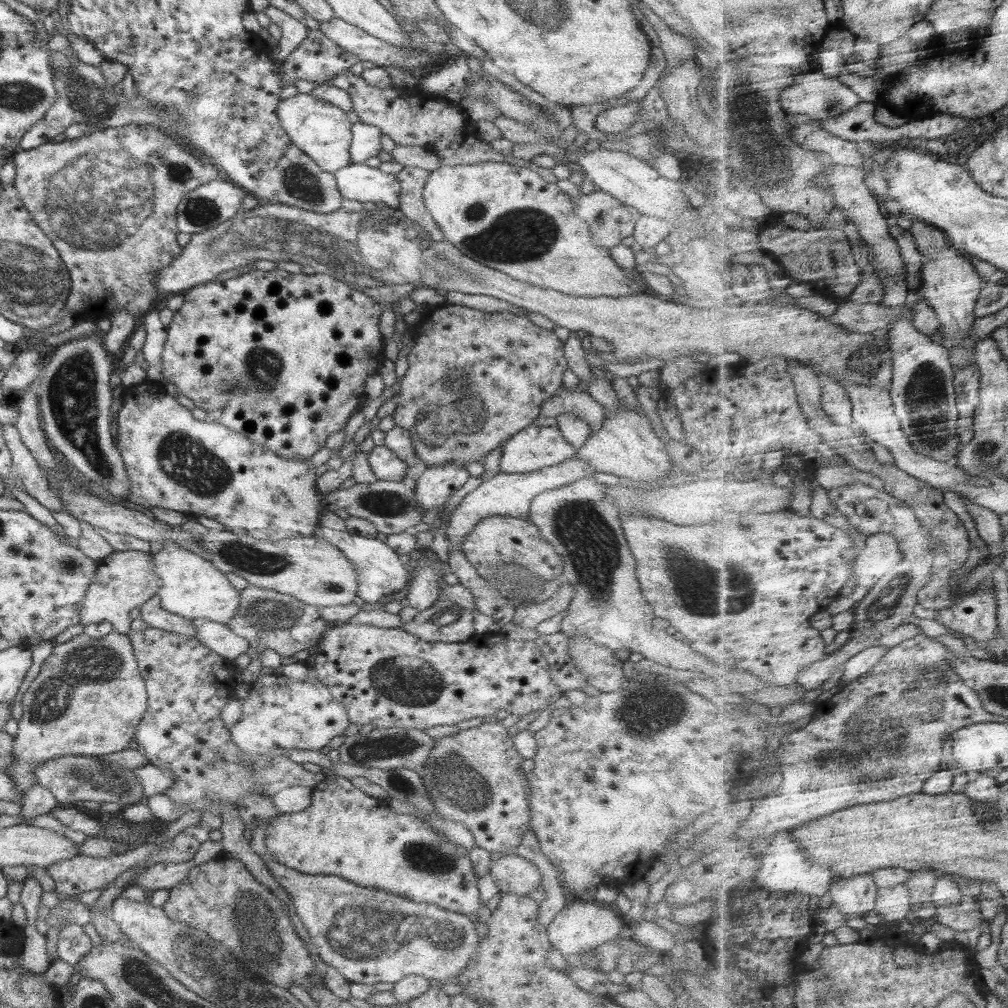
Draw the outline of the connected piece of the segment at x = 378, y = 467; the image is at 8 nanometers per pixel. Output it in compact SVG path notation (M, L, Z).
M386 445L377 446L367 454L370 469L380 480L400 481L409 474L410 467Z

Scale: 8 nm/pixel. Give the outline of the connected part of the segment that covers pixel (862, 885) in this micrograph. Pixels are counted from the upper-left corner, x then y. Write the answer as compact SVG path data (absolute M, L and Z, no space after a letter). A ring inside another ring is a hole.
M870 874L841 877L841 881L833 881L829 895L833 906L845 914L858 914L862 917L877 907L879 886Z

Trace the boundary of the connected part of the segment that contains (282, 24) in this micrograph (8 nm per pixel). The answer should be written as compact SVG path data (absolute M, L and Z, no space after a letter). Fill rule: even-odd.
M268 6L263 11L280 28L281 38L276 49L269 49L271 57L278 63L284 62L295 48L306 39L308 29L286 12Z

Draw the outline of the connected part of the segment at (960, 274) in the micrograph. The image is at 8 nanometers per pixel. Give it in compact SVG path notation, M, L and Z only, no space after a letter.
M955 246L948 247L938 254L931 254L928 264L922 267L924 287L923 298L934 307L943 324L942 344L951 352L951 361L956 370L977 362L977 346L980 340L973 338L976 309L981 292L987 287L987 280L980 278L976 266L970 262L964 251Z

